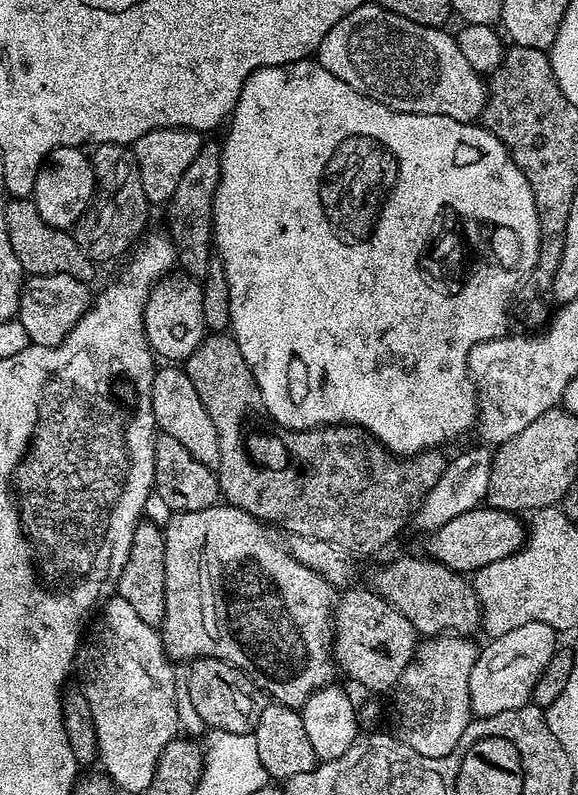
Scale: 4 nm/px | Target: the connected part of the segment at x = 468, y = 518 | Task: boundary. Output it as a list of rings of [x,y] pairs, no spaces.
[[[487,506],[471,508],[466,514],[458,514],[458,518],[450,518],[446,526],[427,537],[427,555],[453,572],[475,574],[490,562],[498,562],[524,547],[526,524],[520,520],[523,519],[514,512],[503,512]]]

